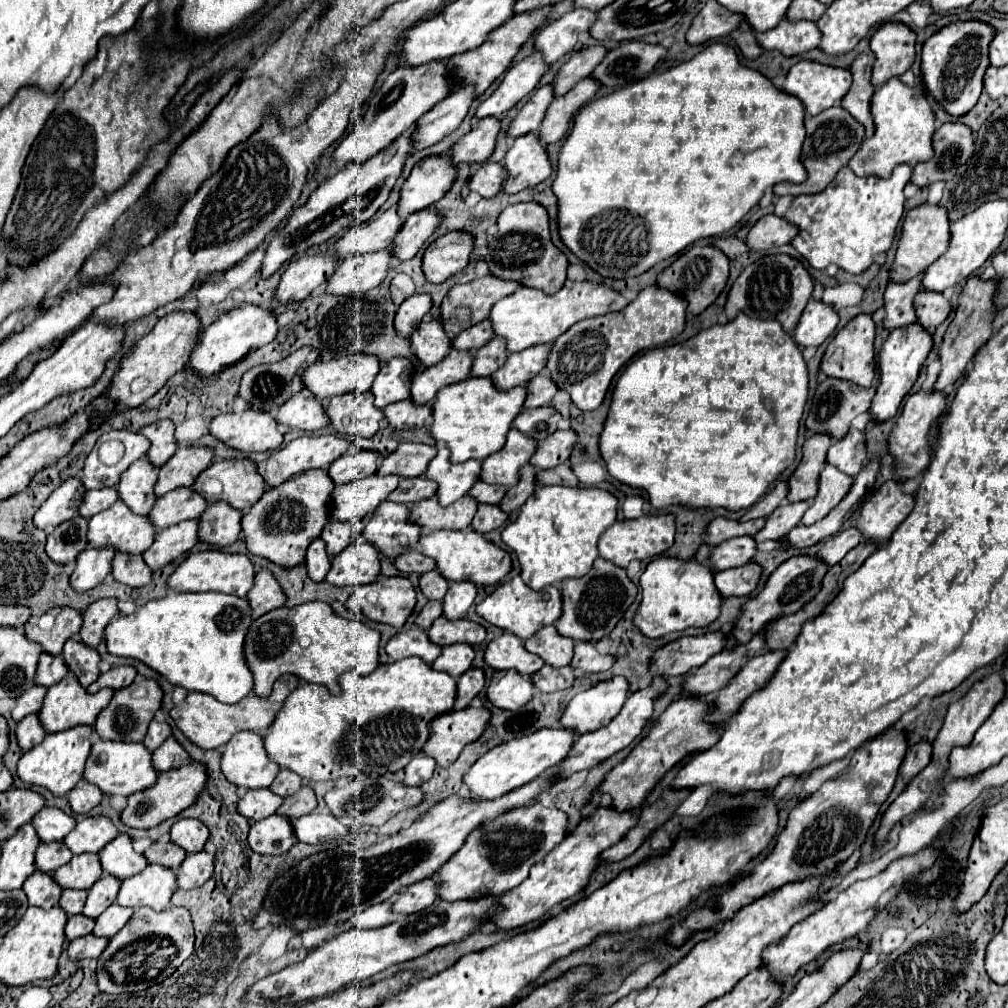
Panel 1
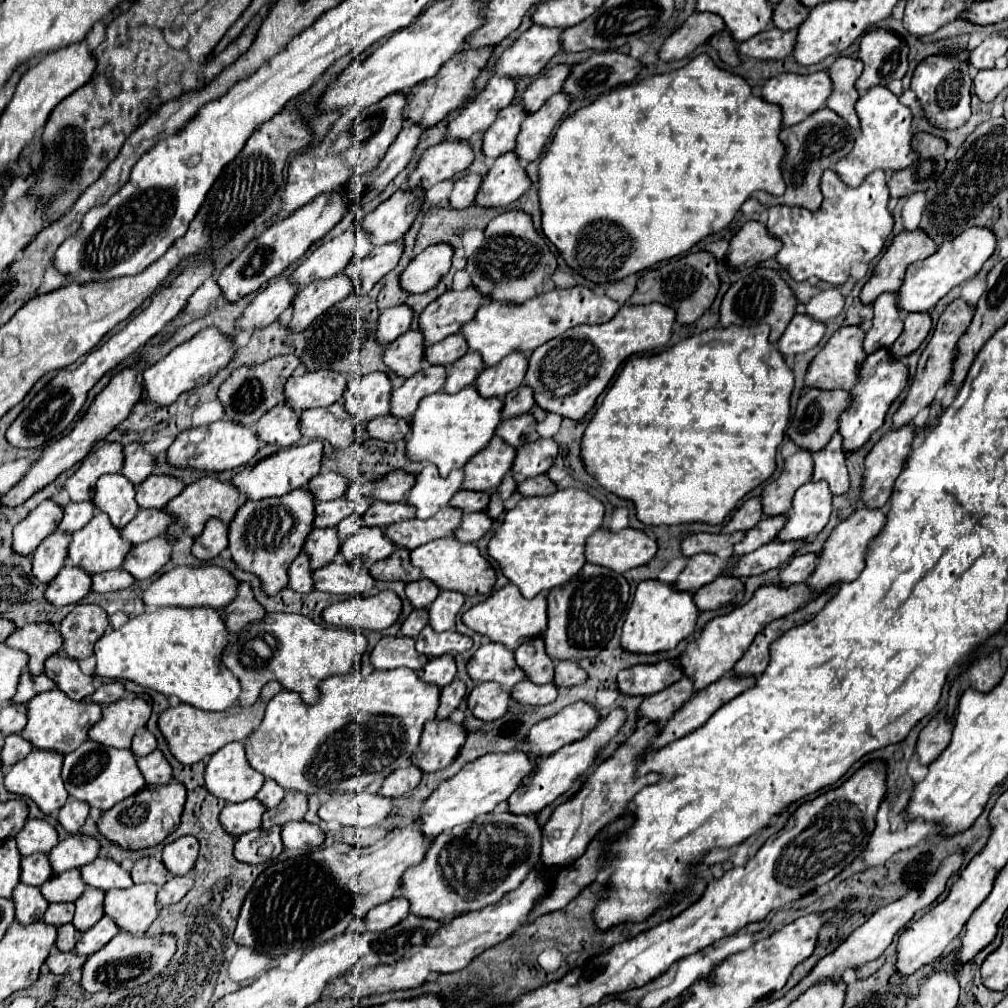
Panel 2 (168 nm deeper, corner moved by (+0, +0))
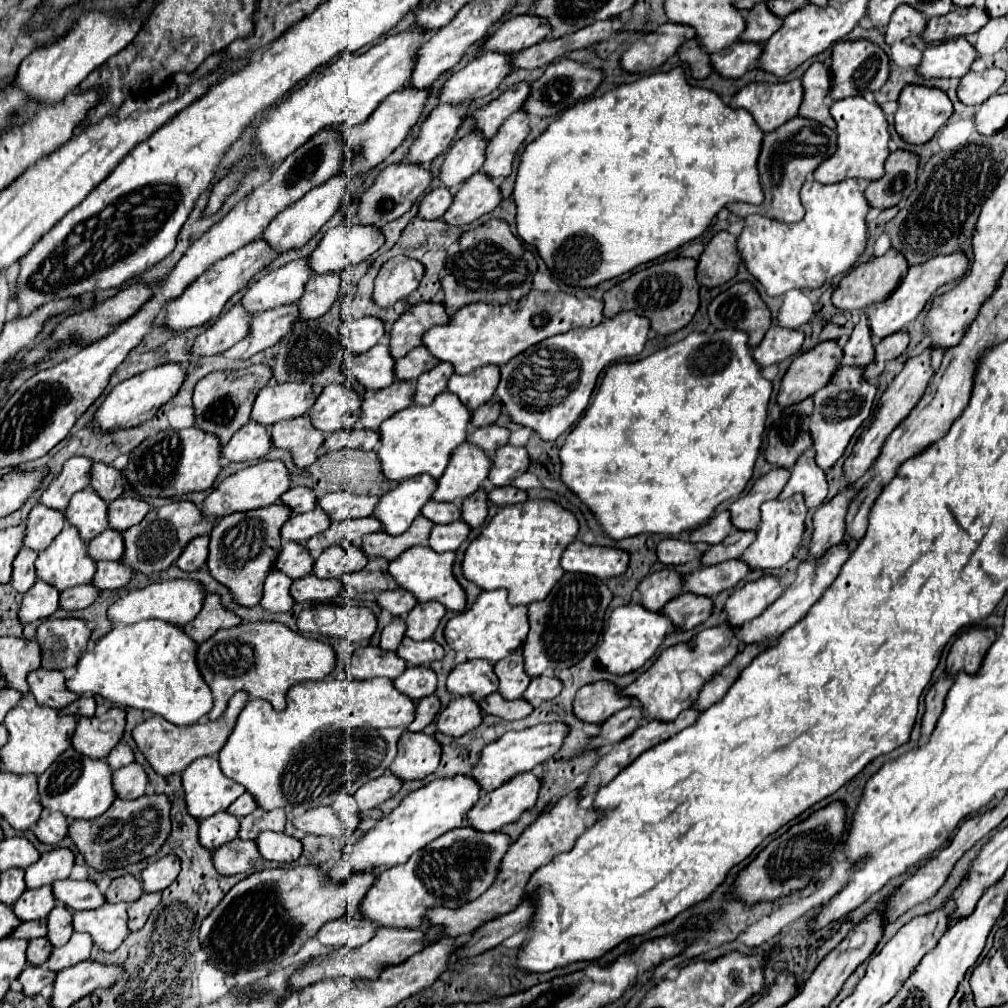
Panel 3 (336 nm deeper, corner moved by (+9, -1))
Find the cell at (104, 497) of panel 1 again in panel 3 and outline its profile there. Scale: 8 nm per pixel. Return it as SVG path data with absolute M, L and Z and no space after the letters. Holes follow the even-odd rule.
M34 506L26 520L26 534L24 534L24 546L30 550L44 550L50 546L50 542L56 538L56 534L64 528L66 522L62 522L62 512L50 510L46 506Z

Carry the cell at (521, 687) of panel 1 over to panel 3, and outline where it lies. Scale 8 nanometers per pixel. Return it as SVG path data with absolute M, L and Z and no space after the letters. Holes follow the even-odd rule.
M452 698L450 704L438 714L436 728L446 736L460 738L480 726L480 722L482 712L478 710L478 702L474 702L472 698Z

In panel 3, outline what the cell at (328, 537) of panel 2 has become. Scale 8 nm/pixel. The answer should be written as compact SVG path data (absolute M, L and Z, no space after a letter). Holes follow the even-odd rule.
M282 542L282 550L274 562L274 568L284 572L288 578L298 580L302 576L312 574L312 564L314 560L302 550L302 544L296 542Z

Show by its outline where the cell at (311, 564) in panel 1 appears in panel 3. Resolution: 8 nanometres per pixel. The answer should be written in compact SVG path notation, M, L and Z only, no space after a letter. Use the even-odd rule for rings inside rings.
M272 570L264 582L260 606L268 612L288 612L294 606L294 600L290 600L290 582L292 580L286 578L286 574Z

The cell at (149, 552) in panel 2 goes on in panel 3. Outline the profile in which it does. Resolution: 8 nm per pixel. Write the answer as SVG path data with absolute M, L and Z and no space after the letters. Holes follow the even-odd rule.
M98 562L96 574L90 584L96 586L100 592L116 590L116 588L126 586L132 576L134 574L130 574L130 570L126 570L126 566L122 566L122 562Z

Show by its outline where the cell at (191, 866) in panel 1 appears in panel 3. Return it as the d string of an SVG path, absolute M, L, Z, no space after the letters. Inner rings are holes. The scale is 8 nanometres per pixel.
M160 892L158 894L142 894L136 902L132 902L128 906L128 932L140 930L146 924L150 912L158 906L158 902L160 902Z

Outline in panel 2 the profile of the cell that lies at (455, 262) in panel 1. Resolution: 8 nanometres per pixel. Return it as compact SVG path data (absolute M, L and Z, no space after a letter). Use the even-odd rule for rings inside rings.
M437 243L419 253L401 275L401 285L409 293L425 293L433 289L451 269L455 249L449 243Z

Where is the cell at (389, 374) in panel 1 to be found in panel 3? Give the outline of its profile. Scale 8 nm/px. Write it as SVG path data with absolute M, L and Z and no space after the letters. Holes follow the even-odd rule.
M334 384L326 386L314 406L310 408L308 416L312 420L312 426L322 430L324 434L332 434L336 430L354 428L358 422L362 400L356 392L352 392L346 384Z

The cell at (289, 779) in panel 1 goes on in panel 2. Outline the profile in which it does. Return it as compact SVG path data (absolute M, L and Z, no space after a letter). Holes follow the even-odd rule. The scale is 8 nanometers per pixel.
M267 779L265 785L261 787L261 791L257 793L257 799L263 801L263 805L267 809L273 809L275 805L279 805L283 801L283 797L285 797L285 789L279 783L271 781L271 779Z

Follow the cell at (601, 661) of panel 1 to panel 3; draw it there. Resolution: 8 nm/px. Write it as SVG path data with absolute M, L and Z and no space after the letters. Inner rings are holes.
M538 676L538 678L532 678L532 684L524 690L522 698L528 702L552 700L560 692L562 692L562 684L554 676Z

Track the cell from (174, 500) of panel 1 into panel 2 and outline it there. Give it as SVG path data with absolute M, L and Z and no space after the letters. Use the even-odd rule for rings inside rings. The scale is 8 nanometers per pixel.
M139 509L137 517L125 529L121 529L121 533L123 537L127 537L127 541L139 545L143 541L149 541L151 537L165 535L173 521L175 517L171 517L171 513L167 513L165 509Z

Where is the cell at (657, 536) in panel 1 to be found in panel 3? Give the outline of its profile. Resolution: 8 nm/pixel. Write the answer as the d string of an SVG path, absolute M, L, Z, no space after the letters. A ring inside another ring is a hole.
M576 540L564 550L560 566L564 568L564 572L582 572L606 580L624 574L624 570L628 568L628 560L630 556L624 550L586 546Z

